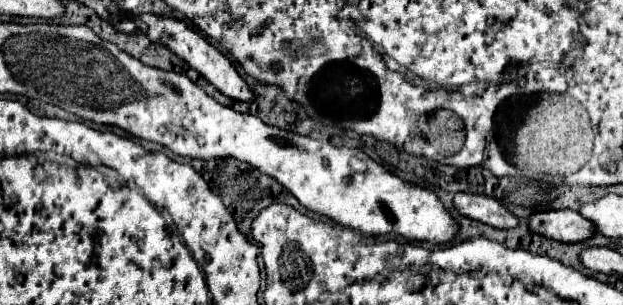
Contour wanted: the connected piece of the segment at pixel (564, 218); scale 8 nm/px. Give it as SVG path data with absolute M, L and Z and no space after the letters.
M569 209L533 213L527 225L531 233L567 243L585 241L587 237L593 235L591 223L587 223L587 219L583 219L577 211L569 211Z

